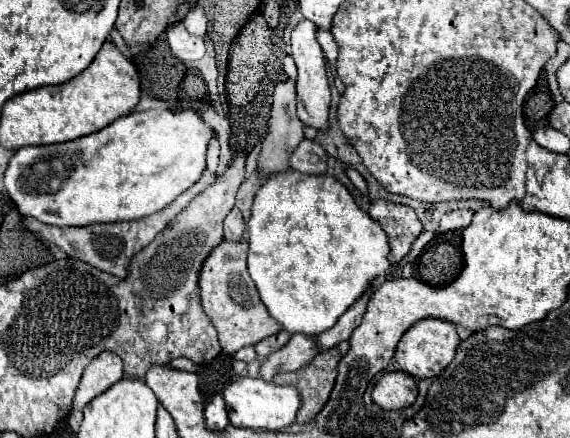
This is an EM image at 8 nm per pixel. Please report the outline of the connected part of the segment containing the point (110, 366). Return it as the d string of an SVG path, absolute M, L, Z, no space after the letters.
M103 352L87 364L73 398L73 410L85 408L95 396L123 378L123 362L115 352Z

